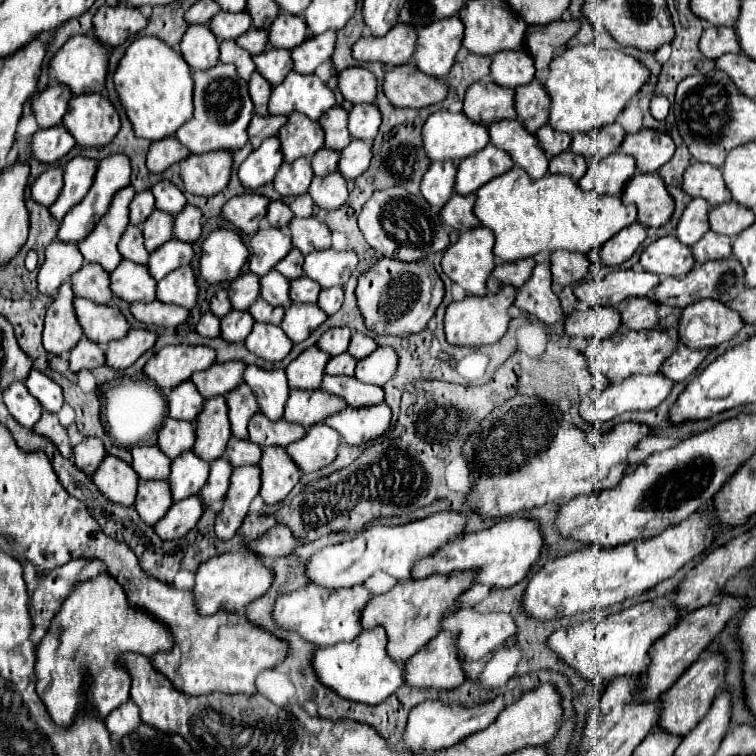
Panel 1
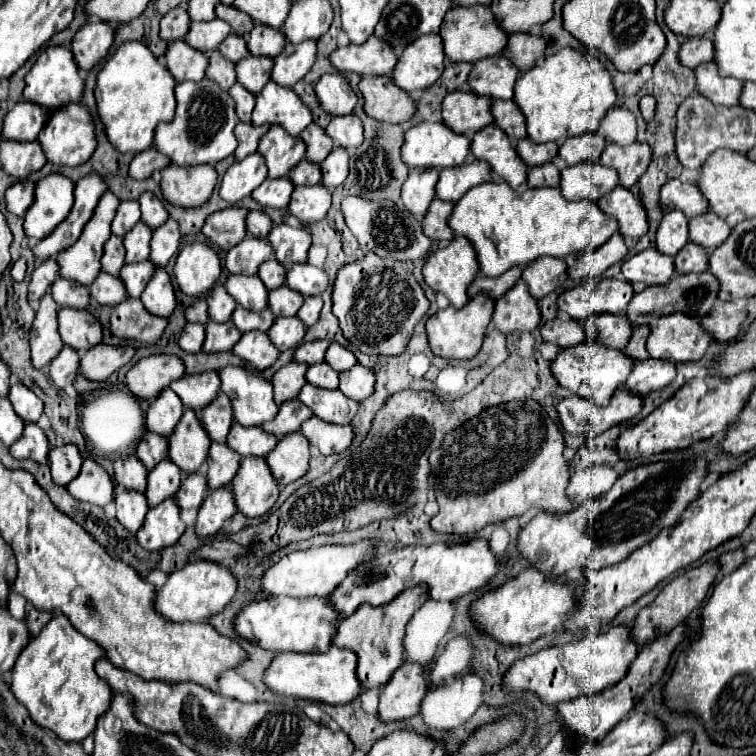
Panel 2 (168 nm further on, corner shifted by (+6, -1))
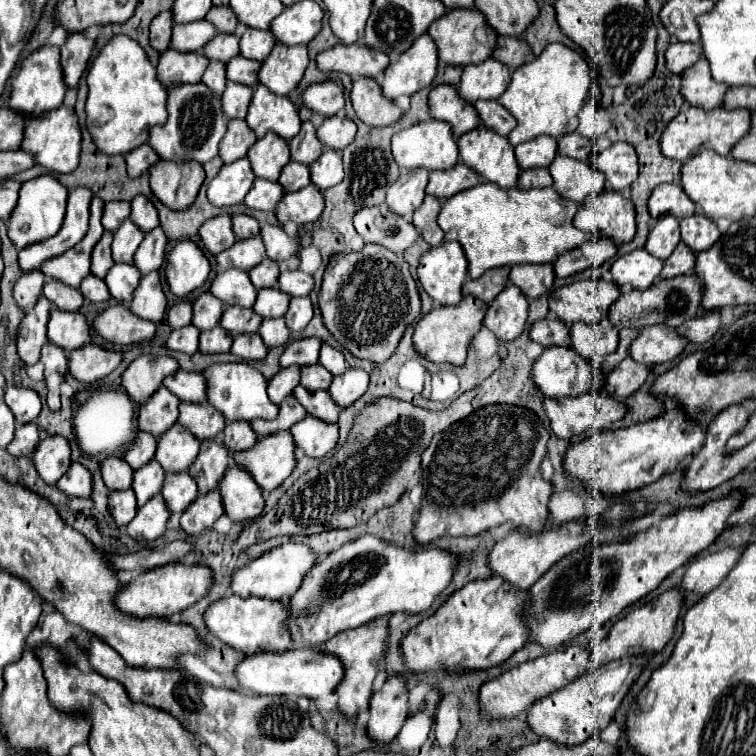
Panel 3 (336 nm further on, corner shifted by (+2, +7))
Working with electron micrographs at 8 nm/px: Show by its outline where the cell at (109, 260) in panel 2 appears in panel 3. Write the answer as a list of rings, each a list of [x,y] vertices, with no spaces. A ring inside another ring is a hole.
[[[104,232],[104,236],[94,246],[94,252],[92,252],[92,274],[94,276],[104,278],[108,270],[114,266],[110,244],[112,244],[112,232]]]

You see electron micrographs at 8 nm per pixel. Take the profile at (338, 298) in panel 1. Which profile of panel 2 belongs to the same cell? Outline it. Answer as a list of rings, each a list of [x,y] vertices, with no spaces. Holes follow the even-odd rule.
[[[318,296],[304,298],[304,304],[296,312],[296,318],[300,318],[304,326],[312,326],[312,324],[316,324],[316,320],[320,316],[320,308],[322,308],[322,300]]]

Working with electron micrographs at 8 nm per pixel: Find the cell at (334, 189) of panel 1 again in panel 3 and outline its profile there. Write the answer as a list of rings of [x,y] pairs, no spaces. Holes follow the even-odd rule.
[[[314,184],[300,188],[300,192],[288,192],[276,208],[280,224],[296,222],[298,226],[318,220],[322,212],[324,212],[324,192],[318,190]]]

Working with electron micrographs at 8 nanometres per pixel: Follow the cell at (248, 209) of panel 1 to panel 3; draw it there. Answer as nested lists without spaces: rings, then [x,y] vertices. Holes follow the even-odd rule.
[[[220,214],[212,220],[206,220],[206,224],[200,228],[200,238],[210,254],[220,254],[222,250],[230,248],[236,242],[236,234],[232,232],[232,216]]]

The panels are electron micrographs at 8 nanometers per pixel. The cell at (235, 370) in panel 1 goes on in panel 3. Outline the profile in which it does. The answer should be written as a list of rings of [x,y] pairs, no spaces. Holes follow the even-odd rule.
[[[178,370],[164,378],[164,386],[184,402],[206,402],[206,380],[200,372]]]

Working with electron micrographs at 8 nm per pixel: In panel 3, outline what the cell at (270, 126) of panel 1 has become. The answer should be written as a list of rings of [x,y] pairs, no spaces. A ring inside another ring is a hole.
[[[230,120],[228,132],[220,142],[220,158],[224,160],[224,164],[244,158],[254,142],[256,142],[256,134],[252,132],[252,128],[248,128],[246,120]]]

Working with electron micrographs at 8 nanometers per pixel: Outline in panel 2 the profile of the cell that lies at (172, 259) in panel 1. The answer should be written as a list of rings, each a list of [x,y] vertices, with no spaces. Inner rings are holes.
[[[144,260],[144,262],[140,262],[140,264],[126,264],[126,266],[120,270],[118,278],[122,280],[128,298],[140,298],[142,290],[146,288],[146,282],[152,278],[154,270],[156,270],[156,268],[154,268],[148,260]]]

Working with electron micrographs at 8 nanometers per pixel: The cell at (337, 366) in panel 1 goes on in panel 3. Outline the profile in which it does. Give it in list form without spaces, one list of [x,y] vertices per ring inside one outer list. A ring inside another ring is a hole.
[[[314,364],[314,366],[302,368],[300,384],[308,390],[328,390],[328,384],[332,382],[332,378],[334,376],[322,364]]]

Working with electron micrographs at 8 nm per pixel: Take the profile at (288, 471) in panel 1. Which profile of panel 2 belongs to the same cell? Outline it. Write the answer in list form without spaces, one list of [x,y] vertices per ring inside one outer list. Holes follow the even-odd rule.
[[[242,458],[240,470],[230,488],[238,512],[248,518],[266,514],[278,500],[280,492],[280,486],[272,480],[272,472],[268,472],[268,464],[264,464],[264,458]]]

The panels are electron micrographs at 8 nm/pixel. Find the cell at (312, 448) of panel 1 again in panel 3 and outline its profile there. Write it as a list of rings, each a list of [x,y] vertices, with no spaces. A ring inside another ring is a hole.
[[[276,432],[272,436],[260,438],[252,450],[236,452],[234,462],[244,466],[252,474],[252,478],[262,486],[264,492],[278,488],[292,474],[296,466],[296,444],[292,444],[292,432]]]

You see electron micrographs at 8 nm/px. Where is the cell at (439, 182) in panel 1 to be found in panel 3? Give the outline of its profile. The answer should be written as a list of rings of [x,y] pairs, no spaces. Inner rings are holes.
[[[414,168],[404,172],[396,184],[390,186],[386,204],[400,216],[410,218],[414,210],[424,202],[426,186],[428,186],[430,172],[426,168]]]

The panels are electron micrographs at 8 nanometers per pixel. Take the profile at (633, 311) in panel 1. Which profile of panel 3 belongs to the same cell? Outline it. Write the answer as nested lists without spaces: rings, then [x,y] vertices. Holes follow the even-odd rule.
[[[604,320],[598,324],[572,324],[570,328],[572,348],[583,358],[589,360],[594,356],[608,356],[618,348],[618,328]]]

